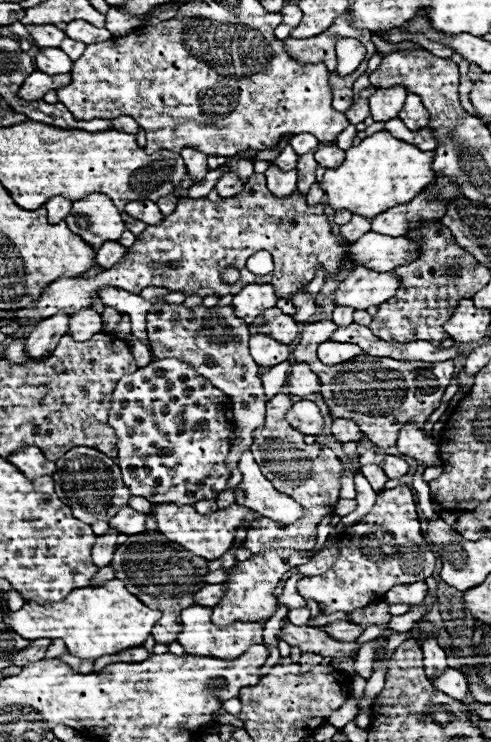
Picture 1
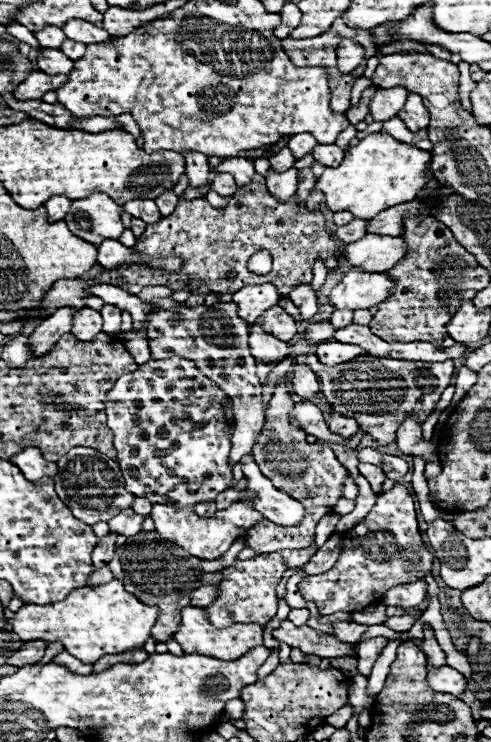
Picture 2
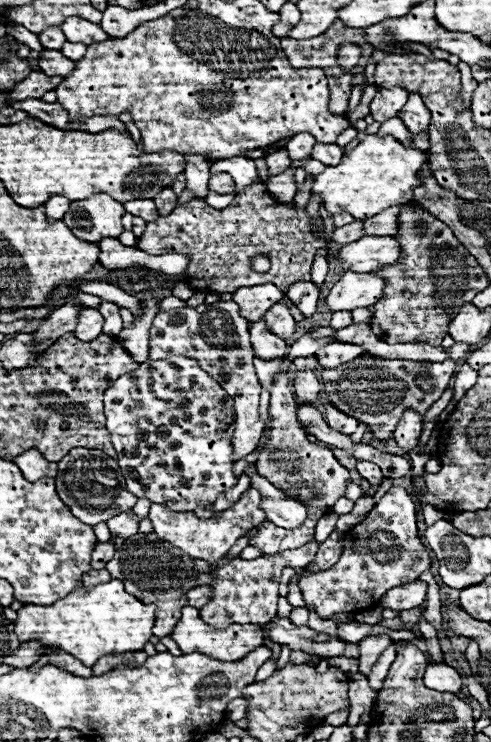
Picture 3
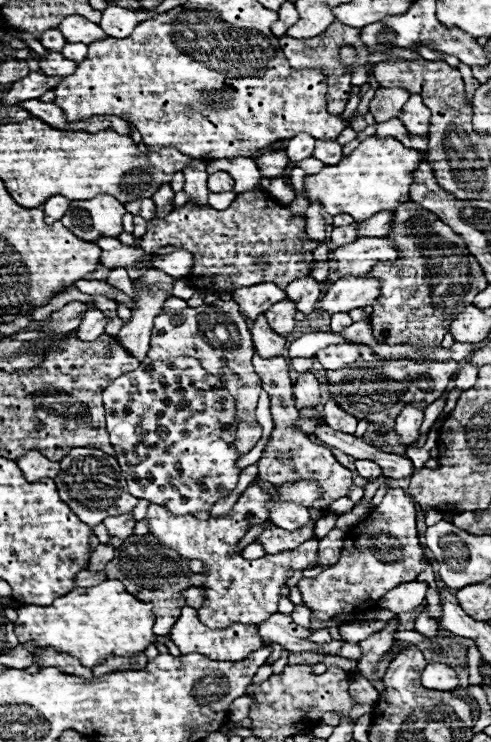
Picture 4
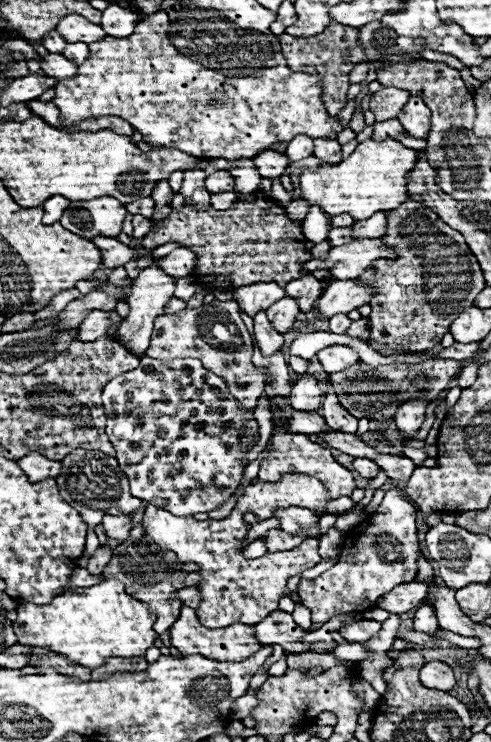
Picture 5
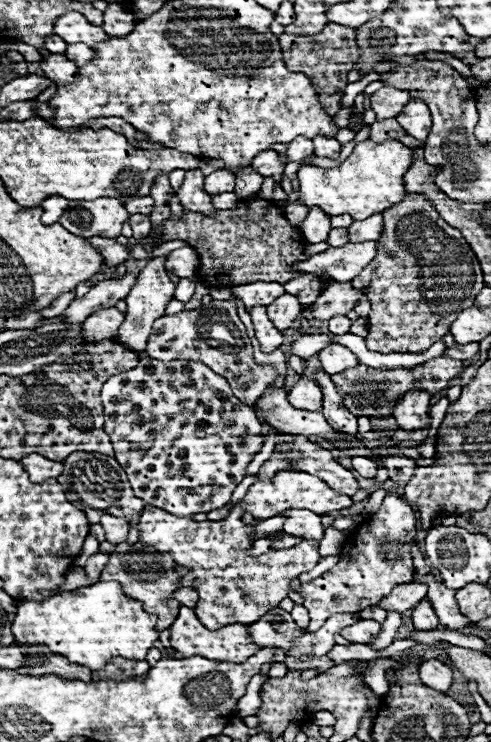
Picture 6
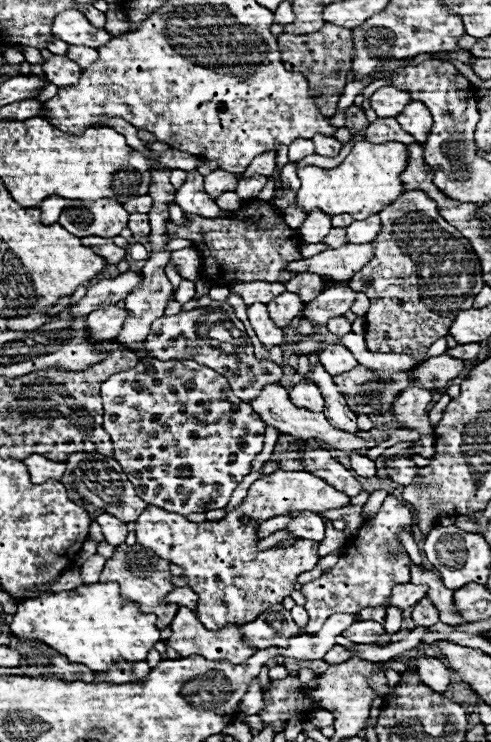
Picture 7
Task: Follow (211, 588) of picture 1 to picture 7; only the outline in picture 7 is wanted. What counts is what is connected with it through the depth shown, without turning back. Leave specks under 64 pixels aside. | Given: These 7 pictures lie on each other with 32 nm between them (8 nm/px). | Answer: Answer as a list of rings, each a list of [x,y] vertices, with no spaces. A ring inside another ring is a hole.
[[[188,586],[174,588],[172,592],[166,594],[166,602],[176,604],[176,606],[186,606],[190,610],[196,610],[196,606],[198,606],[198,594],[194,590],[190,590]]]

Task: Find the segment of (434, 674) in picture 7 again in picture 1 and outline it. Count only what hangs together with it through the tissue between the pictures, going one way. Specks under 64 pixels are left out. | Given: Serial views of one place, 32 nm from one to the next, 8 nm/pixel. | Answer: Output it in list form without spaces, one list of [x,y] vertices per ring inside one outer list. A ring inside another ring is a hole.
[[[446,668],[440,676],[432,678],[432,686],[456,700],[464,700],[464,696],[468,694],[466,676],[454,668]]]

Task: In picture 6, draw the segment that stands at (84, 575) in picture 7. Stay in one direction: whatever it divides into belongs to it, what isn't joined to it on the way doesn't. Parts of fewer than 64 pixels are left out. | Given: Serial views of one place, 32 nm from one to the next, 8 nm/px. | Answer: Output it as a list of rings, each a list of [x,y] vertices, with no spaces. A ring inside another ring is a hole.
[[[100,552],[92,554],[92,556],[88,558],[86,566],[84,566],[84,572],[86,572],[88,580],[94,580],[94,582],[96,582],[96,580],[100,578],[100,572],[104,570],[106,562],[108,562],[108,556],[106,556],[106,554],[100,554]]]

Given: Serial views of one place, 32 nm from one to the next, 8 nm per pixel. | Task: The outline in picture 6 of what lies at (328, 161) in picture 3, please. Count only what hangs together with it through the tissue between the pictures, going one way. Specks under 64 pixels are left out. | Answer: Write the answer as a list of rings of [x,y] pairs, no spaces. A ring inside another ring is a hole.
[[[316,136],[312,138],[314,146],[316,146],[316,156],[324,156],[324,158],[338,158],[340,154],[340,142],[334,138],[324,138],[324,136]]]

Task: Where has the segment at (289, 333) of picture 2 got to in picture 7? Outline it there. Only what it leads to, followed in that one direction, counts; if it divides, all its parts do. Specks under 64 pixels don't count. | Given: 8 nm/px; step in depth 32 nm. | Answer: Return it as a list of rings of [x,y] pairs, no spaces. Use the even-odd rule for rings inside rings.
[[[282,292],[272,302],[268,302],[268,312],[272,314],[272,320],[280,328],[286,328],[290,324],[290,320],[298,316],[300,306],[302,306],[302,302],[300,302],[298,294],[294,294],[294,292]]]

